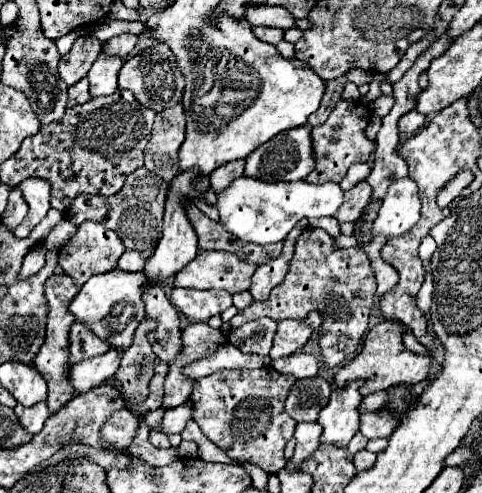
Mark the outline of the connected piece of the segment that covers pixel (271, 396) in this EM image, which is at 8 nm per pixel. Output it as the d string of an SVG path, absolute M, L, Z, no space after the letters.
M271 366L259 370L223 370L199 378L189 396L193 420L229 458L251 462L269 474L277 474L285 468L283 448L297 426L285 412L285 398L295 380L289 374L271 370Z

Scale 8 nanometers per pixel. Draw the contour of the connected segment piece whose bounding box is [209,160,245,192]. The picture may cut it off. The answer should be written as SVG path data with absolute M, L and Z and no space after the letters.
M235 160L235 162L227 162L219 168L215 168L215 172L211 172L209 176L209 182L211 182L211 188L215 192L223 190L223 186L229 186L235 178L239 178L245 170L245 160Z

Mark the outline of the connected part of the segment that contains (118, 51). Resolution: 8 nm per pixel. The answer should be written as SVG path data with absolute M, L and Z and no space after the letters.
M123 34L123 36L115 36L115 38L107 40L107 42L103 44L103 52L105 52L107 56L127 58L135 44L137 44L137 36L133 36L133 34Z

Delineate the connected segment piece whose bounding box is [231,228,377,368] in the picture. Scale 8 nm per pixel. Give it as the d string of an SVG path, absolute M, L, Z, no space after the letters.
M307 228L303 230L295 244L295 254L293 260L289 262L289 272L285 280L271 290L267 302L253 302L247 310L237 312L237 316L231 318L231 328L235 330L245 322L263 316L281 322L285 318L305 318L307 312L319 310L325 320L319 336L321 356L327 368L335 368L357 350L367 330L375 288L377 288L375 272L363 248L333 250L333 238L327 232Z

